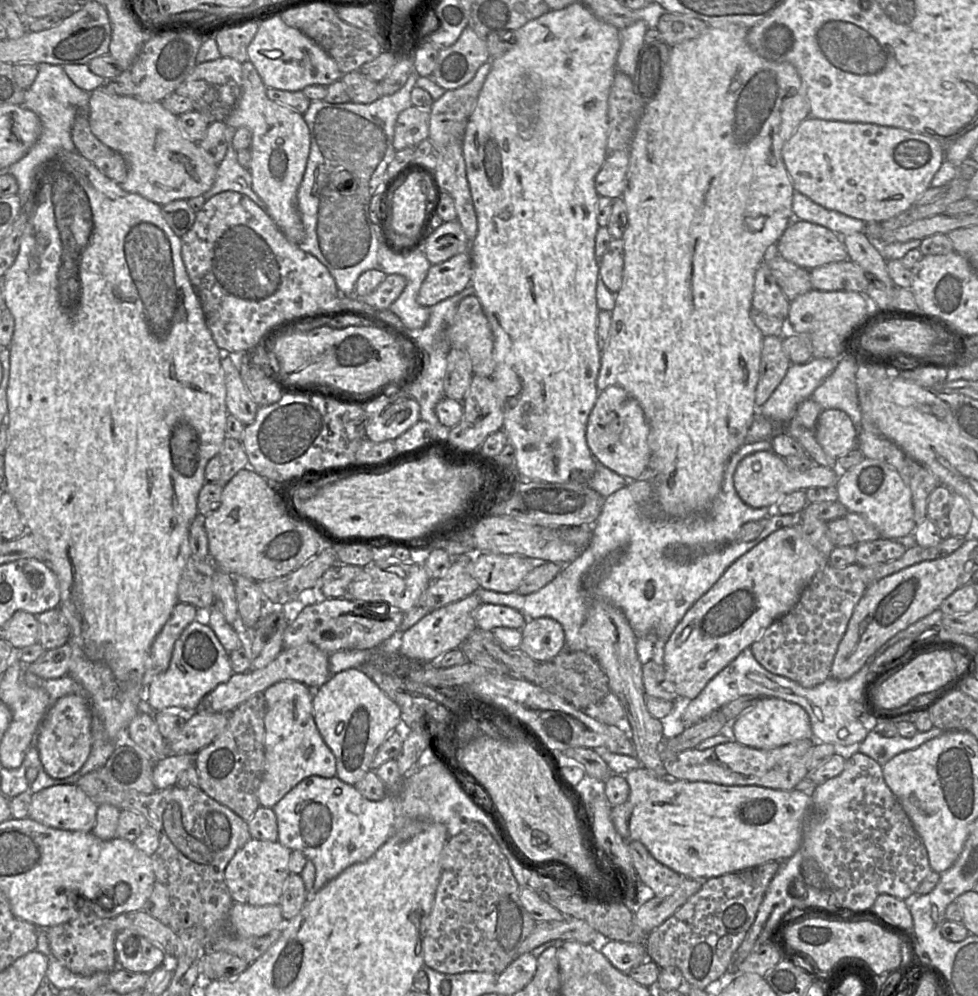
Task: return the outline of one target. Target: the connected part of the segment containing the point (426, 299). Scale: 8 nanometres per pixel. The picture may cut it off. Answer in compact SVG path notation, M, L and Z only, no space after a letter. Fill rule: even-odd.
M469 251L431 265L420 287L417 302L424 307L435 306L465 289L471 283L471 277L472 260Z

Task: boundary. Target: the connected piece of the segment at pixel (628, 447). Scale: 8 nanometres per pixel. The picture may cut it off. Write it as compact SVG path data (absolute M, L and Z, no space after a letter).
M609 386L600 392L588 417L587 445L595 460L629 481L638 480L648 468L650 449L649 426L638 402L623 388Z

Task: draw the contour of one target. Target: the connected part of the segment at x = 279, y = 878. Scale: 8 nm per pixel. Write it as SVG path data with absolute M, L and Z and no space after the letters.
M251 837L225 869L225 883L233 901L253 906L279 905L285 882L290 875L291 852L278 841L270 842Z

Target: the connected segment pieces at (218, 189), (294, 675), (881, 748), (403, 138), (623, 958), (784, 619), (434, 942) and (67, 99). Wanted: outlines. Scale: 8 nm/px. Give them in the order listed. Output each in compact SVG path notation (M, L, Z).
M227 126L225 130L225 139L227 142L225 157L217 167L216 178L212 187L202 197L207 201L224 191L239 192L248 196L255 204L266 211L265 203L252 189L250 170L238 163L237 151L232 144L235 133L236 129Z
M305 643L293 648L284 648L273 661L262 669L245 673L233 673L228 682L219 684L204 696L196 711L193 712L231 713L254 694L264 692L267 688L280 681L297 681L310 689L318 689L331 676L329 655L312 643Z
M933 726L926 732L918 732L912 738L900 735L884 737L874 729L870 730L866 738L852 750L856 750L875 760L882 767L894 756L922 745L928 740L940 736L945 731Z
M411 106L403 110L397 117L393 146L396 151L407 147L416 147L429 135L429 110Z
M603 940L598 944L598 950L623 973L628 973L648 959L646 948L642 943Z
M855 563L845 568L836 568L826 564L804 588L792 610L775 620L751 645L750 649L755 659L770 673L786 677L805 688L823 683L830 676L832 662L853 610L867 588L862 566Z
M478 822L449 837L440 857L441 877L424 938L424 964L444 974L469 971L499 975L517 957L518 950L536 922L523 907L518 885L507 858L485 826Z
M49 63L38 64L37 77L34 83L26 90L22 106L33 111L39 117L41 122L41 132L38 139L29 149L26 155L7 168L7 173L14 176L17 180L17 195L18 197L20 197L22 201L23 210L24 204L26 204L29 201L29 199L32 196L32 193L35 191L40 177L40 168L47 162L52 160L61 151L77 152L75 144L72 140L71 129L75 117L77 116L77 114L79 114L80 111L86 110L89 113L89 101L90 93L77 87L65 73L63 66Z

